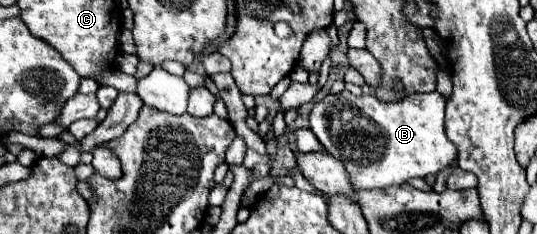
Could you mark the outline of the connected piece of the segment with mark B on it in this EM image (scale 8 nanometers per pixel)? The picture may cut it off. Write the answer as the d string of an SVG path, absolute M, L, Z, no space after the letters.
M341 91L337 95L325 95L315 103L309 115L309 129L319 139L319 143L327 149L329 155L339 159L347 173L351 185L355 189L385 189L391 185L409 183L413 177L425 177L429 173L439 173L447 165L457 159L457 149L445 135L443 127L445 117L445 97L439 91L433 93L413 93L403 101L379 101L375 95L353 95L349 91Z

